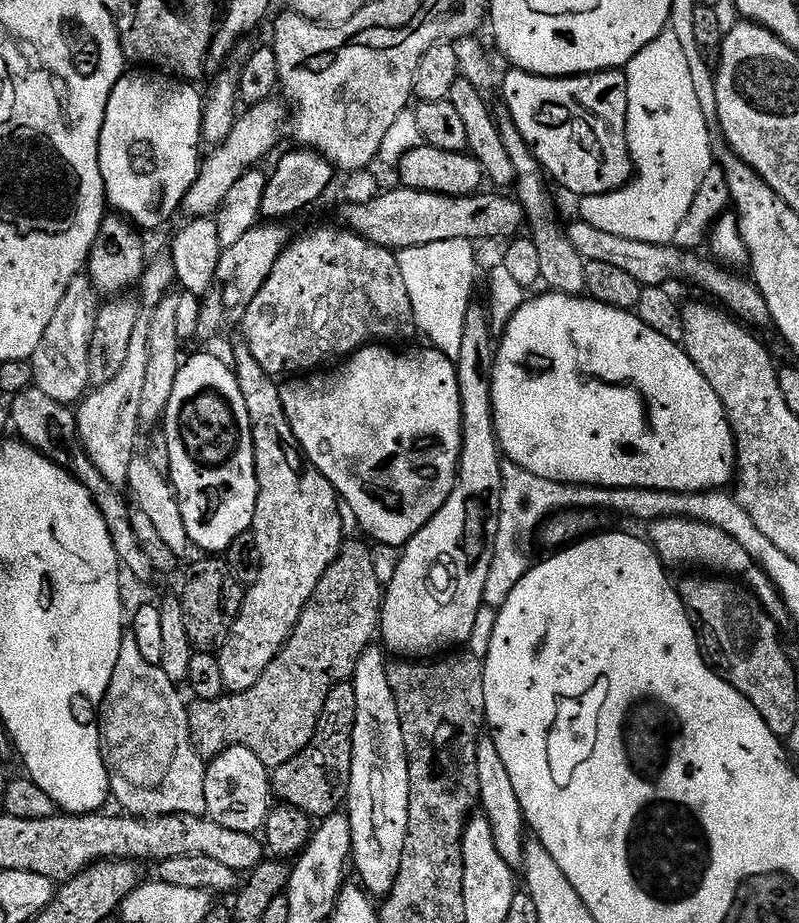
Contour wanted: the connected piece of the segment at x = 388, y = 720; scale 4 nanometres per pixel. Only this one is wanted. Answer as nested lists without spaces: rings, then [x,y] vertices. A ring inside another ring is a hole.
[[[369,645],[356,663],[352,679],[357,705],[346,815],[351,824],[353,865],[356,864],[364,890],[374,898],[387,897],[393,889],[409,828],[409,762],[387,665],[385,651],[377,645]]]

